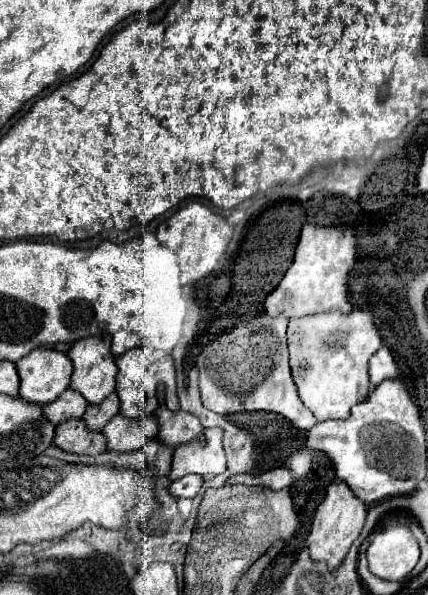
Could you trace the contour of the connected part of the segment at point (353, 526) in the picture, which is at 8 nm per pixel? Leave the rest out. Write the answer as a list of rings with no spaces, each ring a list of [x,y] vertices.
[[[331,483],[327,487],[327,495],[325,499],[319,503],[315,517],[313,517],[313,527],[311,533],[307,537],[307,547],[311,551],[311,559],[313,561],[325,561],[329,565],[329,569],[335,569],[341,565],[341,561],[345,559],[351,543],[359,537],[363,523],[365,523],[365,515],[367,515],[367,507],[365,503],[361,503],[361,499],[357,499],[353,495],[353,491],[349,489],[347,483]]]

